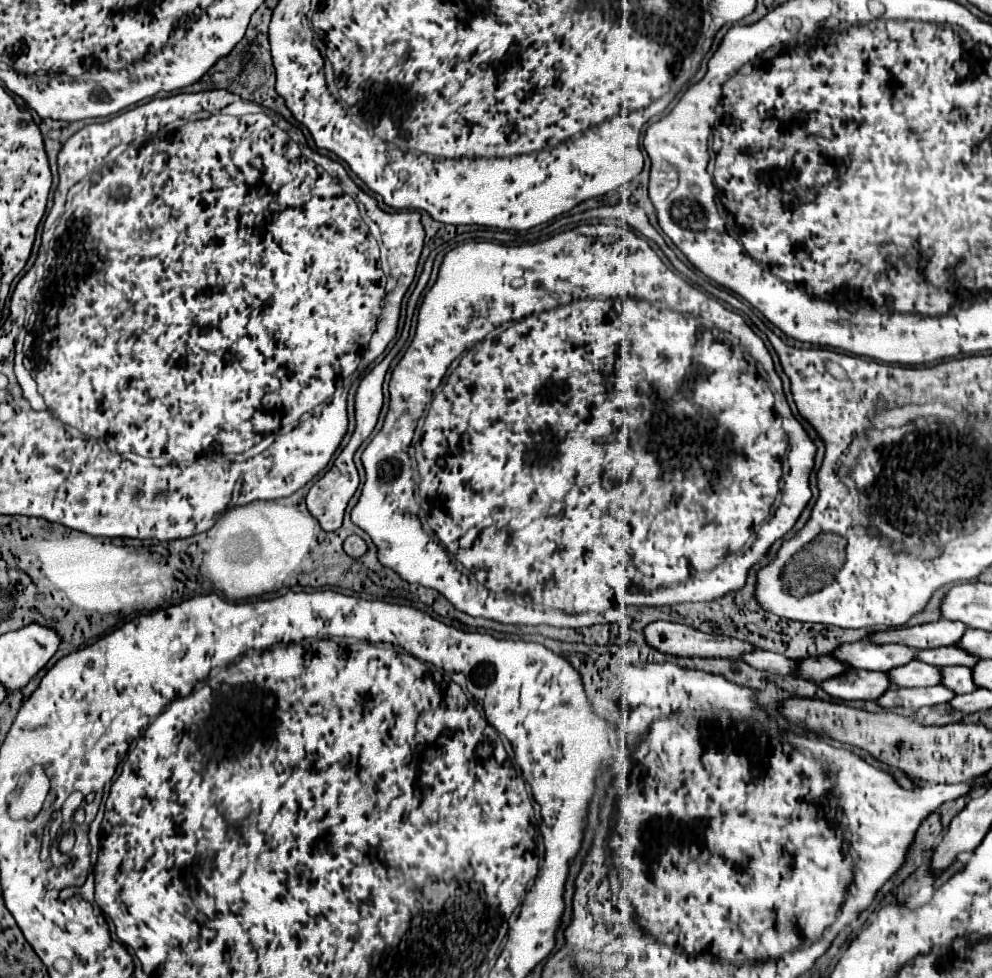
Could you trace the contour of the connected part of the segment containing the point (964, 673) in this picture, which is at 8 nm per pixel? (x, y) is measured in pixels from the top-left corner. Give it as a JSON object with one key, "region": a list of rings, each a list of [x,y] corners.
{"region":[[[944,667],[942,669],[942,685],[950,687],[958,695],[976,691],[976,685],[972,685],[972,669],[970,667]]]}

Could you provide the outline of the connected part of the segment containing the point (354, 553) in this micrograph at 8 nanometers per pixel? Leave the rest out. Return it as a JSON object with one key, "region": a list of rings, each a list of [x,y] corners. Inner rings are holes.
{"region":[[[352,535],[352,537],[348,537],[348,539],[344,541],[344,551],[346,551],[350,557],[354,557],[354,559],[360,559],[362,555],[366,555],[366,551],[368,551],[368,545],[364,543],[364,539],[360,539],[360,537]]]}

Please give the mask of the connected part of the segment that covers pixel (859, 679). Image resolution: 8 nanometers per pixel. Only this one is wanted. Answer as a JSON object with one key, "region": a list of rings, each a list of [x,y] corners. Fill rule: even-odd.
{"region":[[[850,669],[840,677],[820,681],[820,687],[836,699],[844,699],[844,701],[856,701],[856,699],[868,701],[868,699],[872,699],[872,701],[876,701],[892,687],[892,679],[880,671]]]}

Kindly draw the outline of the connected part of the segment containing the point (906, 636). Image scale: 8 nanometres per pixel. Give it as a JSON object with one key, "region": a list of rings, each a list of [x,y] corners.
{"region":[[[940,619],[926,625],[880,631],[872,635],[870,639],[880,641],[880,643],[902,643],[914,649],[932,649],[932,647],[942,647],[942,645],[956,645],[964,631],[966,631],[966,625],[960,625],[960,621]]]}

